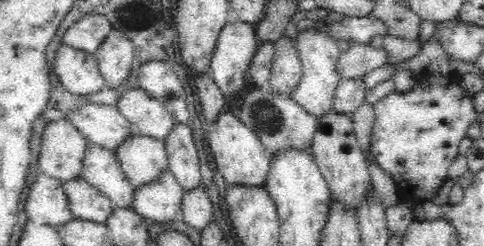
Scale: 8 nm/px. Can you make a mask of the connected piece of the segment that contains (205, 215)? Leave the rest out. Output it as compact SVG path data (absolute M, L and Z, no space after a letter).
M204 185L183 189L179 210L183 221L197 230L202 230L206 224L216 217L212 211L208 190Z

